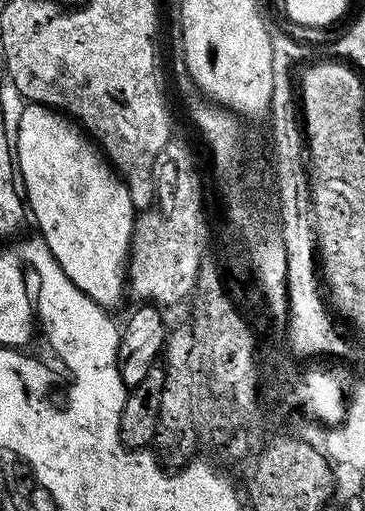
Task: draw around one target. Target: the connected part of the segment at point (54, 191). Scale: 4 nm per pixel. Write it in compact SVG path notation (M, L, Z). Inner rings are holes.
M27 104L21 117L17 135L17 171L24 176L25 202L29 214L39 225L38 233L45 240L49 252L61 264L65 276L108 312L123 302L128 293L127 259L131 253L131 234L135 231L137 211L131 202L127 185L106 161L100 147L70 117L60 111L38 104Z

